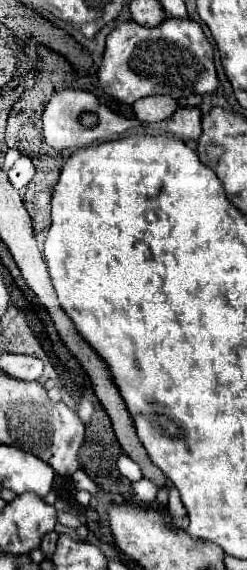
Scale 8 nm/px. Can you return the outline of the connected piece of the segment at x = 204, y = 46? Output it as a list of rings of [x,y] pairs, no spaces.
[[[165,18],[157,28],[123,22],[107,36],[99,84],[105,94],[125,104],[133,104],[135,100],[153,94],[167,94],[171,98],[191,94],[207,96],[217,90],[213,46],[205,38],[201,26],[189,18]]]

